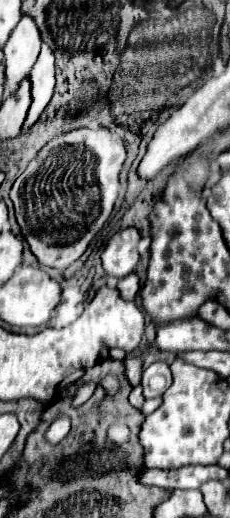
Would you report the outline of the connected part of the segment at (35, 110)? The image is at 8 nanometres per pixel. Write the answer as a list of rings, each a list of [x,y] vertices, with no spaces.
[[[42,43],[40,57],[30,73],[30,87],[32,87],[30,89],[32,105],[28,109],[22,131],[28,131],[38,121],[38,117],[42,115],[42,111],[46,109],[46,105],[54,93],[54,53],[46,43]]]

